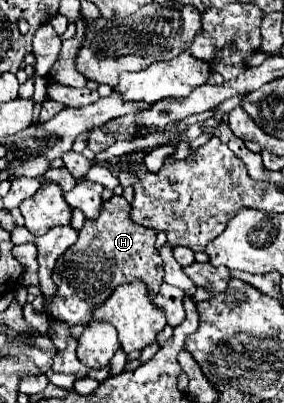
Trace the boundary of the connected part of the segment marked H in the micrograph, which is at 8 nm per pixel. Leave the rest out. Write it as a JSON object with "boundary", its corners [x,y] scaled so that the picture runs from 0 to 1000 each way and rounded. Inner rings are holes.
{"boundary":[[[394,486],[366,501],[345,546],[303,546],[275,596],[204,640],[190,695],[204,730],[169,764],[190,789],[239,809],[310,804],[324,794],[324,769],[423,705],[507,695],[528,730],[549,734],[577,700],[577,655],[549,630],[549,576],[465,551],[458,506],[430,486]]]}

